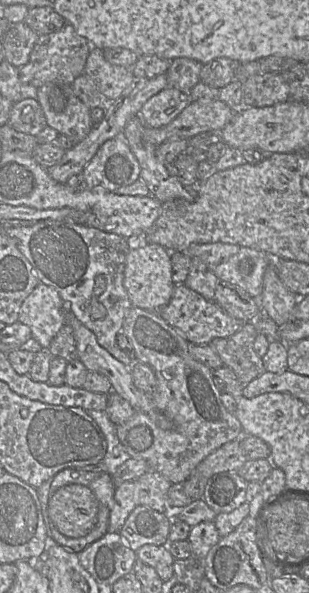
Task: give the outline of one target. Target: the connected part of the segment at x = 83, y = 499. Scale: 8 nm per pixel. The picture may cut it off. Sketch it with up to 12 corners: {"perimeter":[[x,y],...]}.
{"perimeter":[[65,485],[48,501],[66,537],[87,535],[99,503],[90,488]]}

